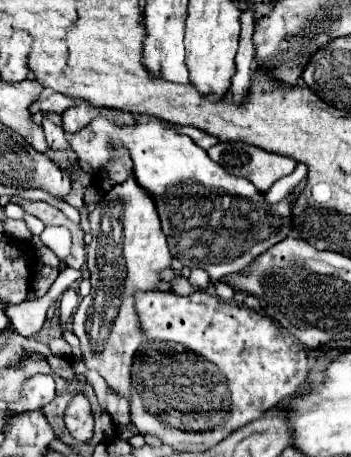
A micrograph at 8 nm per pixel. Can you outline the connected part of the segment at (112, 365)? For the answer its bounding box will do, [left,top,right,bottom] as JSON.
[72,176,172,398]

